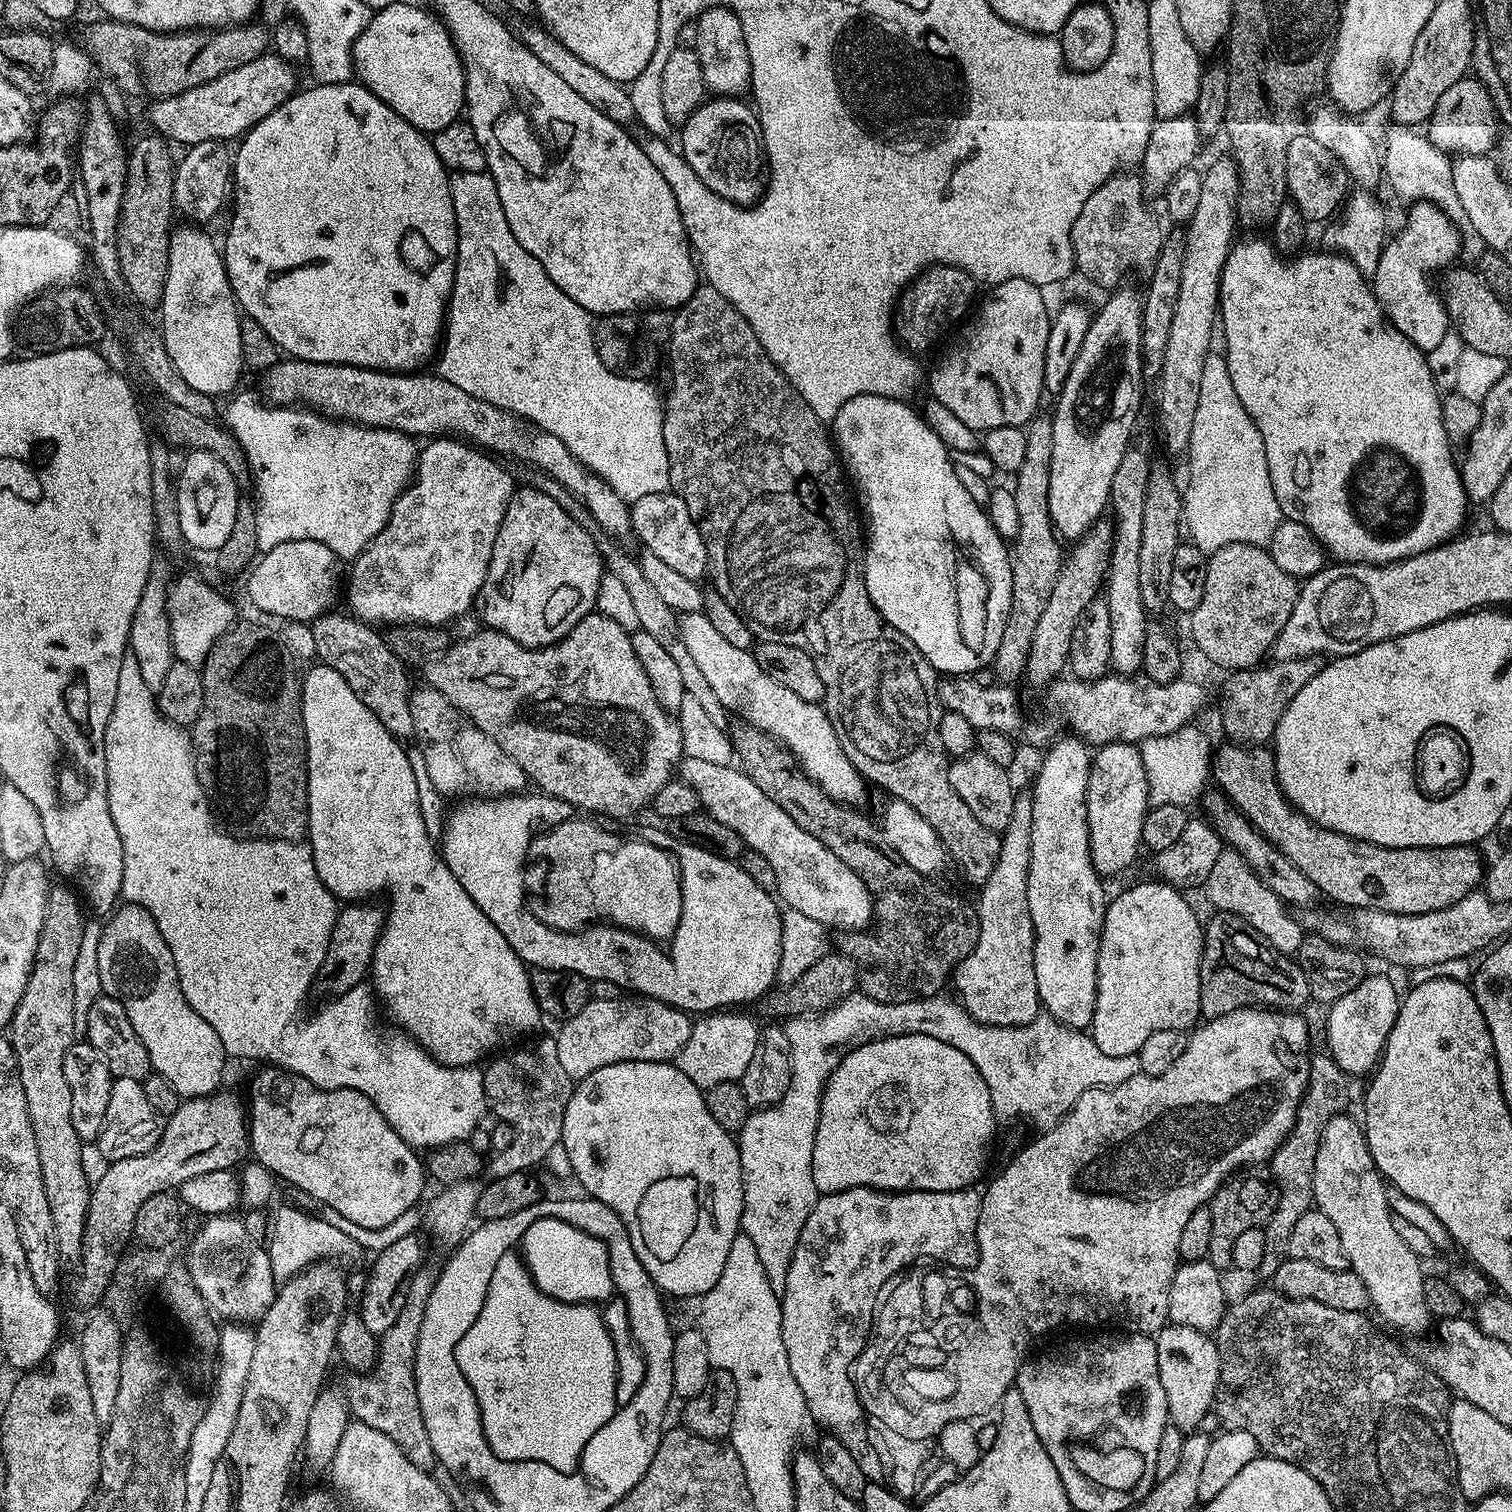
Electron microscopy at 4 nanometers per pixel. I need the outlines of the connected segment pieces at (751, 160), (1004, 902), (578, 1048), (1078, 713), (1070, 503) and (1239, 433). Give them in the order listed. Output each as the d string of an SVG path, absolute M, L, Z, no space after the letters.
M740 98L705 99L679 129L681 132L678 148L686 162L690 164L694 175L708 189L714 190L716 194L726 198L732 204L751 206L759 201L768 186L768 155L764 149L764 135L759 115L749 105L748 109L744 102Z
M1017 795L1014 814L1004 827L1000 840L998 862L990 878L979 889L980 904L975 905L980 919L978 942L972 953L956 965L954 973L955 995L959 1003L975 1020L995 1028L1029 1024L1042 1012L1038 982L1034 974L1036 935L1026 898L1031 829L1032 801L1027 795Z
M621 998L618 1000L588 1001L588 1005L578 1014L567 1017L560 1028L560 1033L554 1036L558 1046L558 1062L562 1062L562 1070L570 1074L574 1082L579 1082L594 1074L594 1070L602 1070L602 1066L614 1066L614 1062L662 1062L675 1061L676 1055L686 1046L692 1033L693 1017L680 1008L663 1004L661 1000L647 998Z
M1109 674L1101 678L1085 682L1075 678L1057 678L1047 685L1048 708L1054 715L1060 716L1064 712L1064 720L1071 731L1081 740L1092 746L1103 746L1113 742L1136 744L1158 735L1168 735L1182 727L1191 725L1204 704L1204 688L1196 680L1179 678L1168 684L1152 681L1145 674Z
M1123 288L1113 291L1100 312L1098 308L1093 315L1090 330L1086 330L1086 342L1082 342L1082 350L1078 350L1078 358L1074 358L1070 378L1066 378L1066 386L1058 393L1056 416L1051 417L1054 458L1050 458L1050 518L1056 535L1064 542L1079 540L1094 521L1105 515L1110 504L1114 470L1118 470L1118 462L1122 462L1122 454L1126 454L1128 439L1141 415L1140 387L1144 384L1146 369L1144 302L1139 291Z
M1209 354L1206 370L1202 370L1202 394L1198 394L1198 410L1194 414L1194 430L1190 430L1188 459L1188 488L1183 489L1183 523L1191 543L1197 544L1206 553L1214 553L1227 544L1255 544L1267 546L1278 530L1282 513L1274 492L1270 466L1266 460L1266 442L1258 434L1258 426L1246 414L1246 406L1238 402L1234 394L1234 382L1230 382L1230 370L1223 355Z

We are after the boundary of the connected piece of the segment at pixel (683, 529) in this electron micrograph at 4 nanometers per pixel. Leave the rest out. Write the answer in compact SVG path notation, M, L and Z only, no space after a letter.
M671 490L646 494L631 501L630 507L634 536L644 543L643 547L647 551L658 554L658 558L662 558L666 566L678 570L678 574L683 574L686 578L697 582L703 581L703 576L705 579L710 568L706 542L700 533L699 524L694 522L694 518L690 518L690 510L680 496Z

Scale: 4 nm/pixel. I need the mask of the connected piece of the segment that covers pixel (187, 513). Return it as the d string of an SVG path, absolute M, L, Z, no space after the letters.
M192 450L185 455L174 485L183 543L192 548L201 548L208 554L215 554L234 527L234 514L242 498L241 493L236 493L236 479L214 454Z

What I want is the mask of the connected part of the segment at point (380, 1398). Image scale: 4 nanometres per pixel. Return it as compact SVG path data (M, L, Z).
M417 1271L408 1281L406 1302L398 1322L390 1326L378 1340L375 1368L367 1374L353 1375L346 1387L351 1415L374 1430L382 1430L386 1438L398 1442L398 1446L408 1455L414 1466L425 1470L437 1467L434 1446L430 1446L430 1434L426 1432L426 1422L422 1416L416 1389L416 1343L422 1330L426 1302L436 1285L437 1273Z

